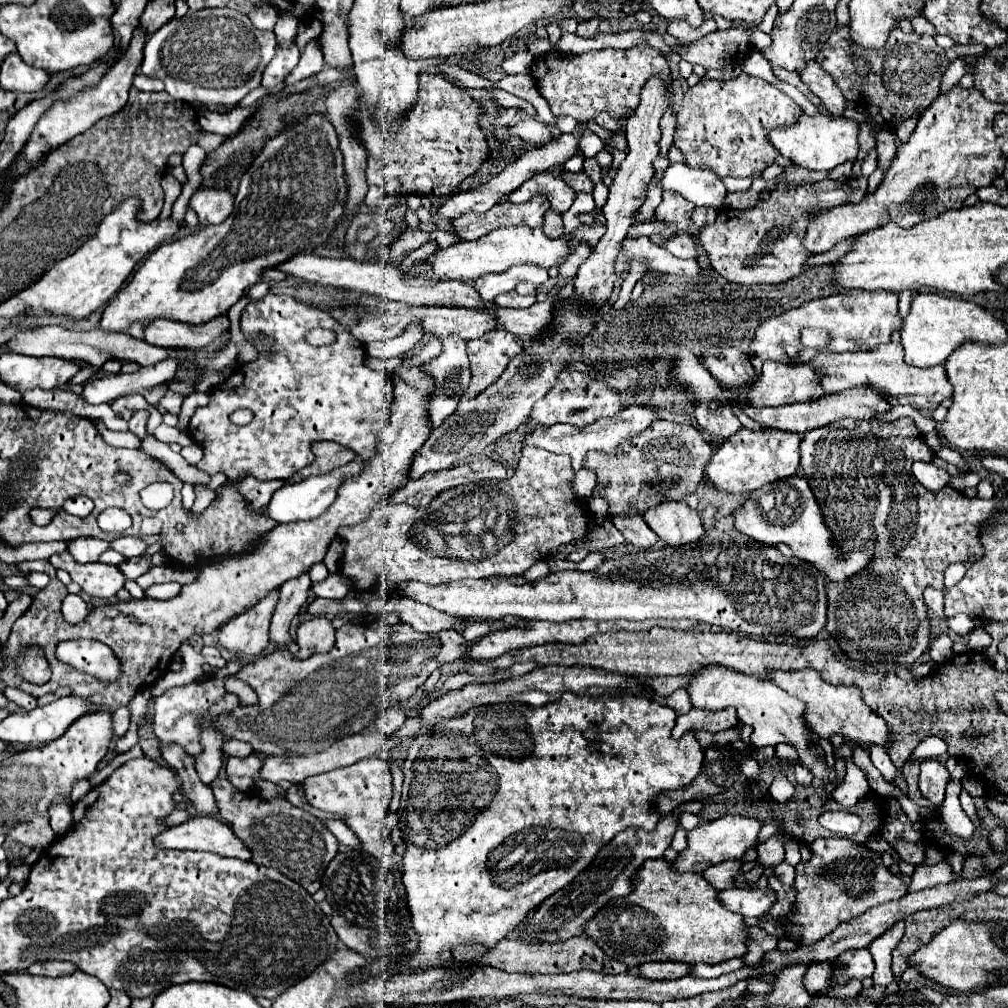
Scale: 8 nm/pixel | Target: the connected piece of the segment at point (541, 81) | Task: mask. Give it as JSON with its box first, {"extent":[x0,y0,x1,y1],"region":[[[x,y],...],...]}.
{"extent":[531,45,673,123],"region":[[[639,45],[633,49],[589,51],[589,53],[581,53],[581,55],[559,55],[559,53],[541,55],[541,57],[533,59],[531,75],[535,79],[535,87],[537,87],[539,95],[549,103],[551,111],[555,115],[569,115],[577,121],[589,121],[589,119],[595,119],[599,113],[607,113],[611,119],[625,123],[627,117],[631,117],[635,113],[635,109],[639,105],[641,89],[647,83],[647,79],[653,75],[659,75],[667,83],[670,93],[673,94],[673,79],[667,59],[649,45]]]}

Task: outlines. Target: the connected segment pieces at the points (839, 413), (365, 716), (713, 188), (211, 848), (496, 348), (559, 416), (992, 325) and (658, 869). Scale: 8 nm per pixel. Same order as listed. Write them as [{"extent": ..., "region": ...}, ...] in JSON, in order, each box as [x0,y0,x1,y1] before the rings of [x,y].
[{"extent":[743,389,891,433],"region":[[[847,389],[845,393],[821,397],[817,401],[805,401],[805,403],[791,403],[791,405],[781,405],[781,407],[769,407],[769,409],[743,409],[745,415],[749,415],[753,421],[781,429],[781,431],[791,431],[791,433],[807,433],[811,429],[817,429],[819,425],[833,423],[843,417],[855,417],[855,419],[873,419],[879,411],[891,409],[889,401],[881,401],[877,393],[869,393],[869,389]]]},{"extent":[229,617,467,755],"region":[[[382,617],[376,619],[376,623],[374,620],[368,624],[343,625],[337,629],[337,643],[331,653],[313,655],[309,661],[293,661],[293,655],[289,653],[267,653],[261,661],[255,661],[255,665],[245,665],[245,669],[241,669],[235,677],[259,695],[259,705],[241,705],[241,709],[229,717],[229,737],[249,741],[255,753],[261,755],[317,753],[341,737],[361,733],[379,711],[393,707],[395,701],[409,699],[427,681],[433,669],[459,661],[465,651],[467,643],[455,629],[419,633],[405,623],[389,625]]]},{"extent":[659,163,727,207],"region":[[[673,163],[665,171],[665,177],[659,181],[659,187],[673,189],[681,193],[687,201],[705,207],[721,207],[727,195],[721,177],[717,177],[711,169],[691,169],[689,165]]]},{"extent":[153,817,249,859],"region":[[[193,817],[181,825],[169,827],[153,839],[159,849],[189,849],[207,851],[221,857],[249,859],[249,853],[241,841],[233,835],[229,825],[215,817]]]},{"extent":[463,329,523,399],"region":[[[501,329],[469,341],[467,353],[473,377],[463,397],[473,399],[497,381],[497,377],[507,369],[507,365],[515,355],[523,353],[523,345],[519,345],[511,333]]]},{"extent":[531,369,627,429],"region":[[[563,369],[557,375],[553,389],[541,401],[537,401],[533,405],[531,419],[535,419],[543,427],[549,427],[555,423],[567,423],[567,425],[581,429],[581,427],[591,425],[593,421],[603,419],[603,417],[613,417],[613,415],[621,413],[625,407],[627,407],[627,401],[623,401],[619,397],[619,393],[615,389],[611,389],[607,383],[603,383],[601,379],[593,379],[579,371]]]},{"extent":[901,293,1007,367],"region":[[[921,293],[911,301],[909,315],[901,329],[901,343],[905,347],[905,363],[913,367],[935,367],[967,339],[1001,345],[1007,341],[1007,331],[993,313],[981,309],[971,301],[959,297],[939,297],[935,293]]]},{"extent":[585,859,747,967],"region":[[[649,859],[637,873],[633,873],[633,891],[625,897],[611,899],[601,907],[585,925],[585,933],[603,949],[611,959],[625,963],[627,967],[639,967],[649,961],[681,961],[681,963],[707,963],[715,965],[747,953],[745,923],[739,913],[729,913],[717,903],[717,891],[701,873],[675,873],[663,859]]]}]

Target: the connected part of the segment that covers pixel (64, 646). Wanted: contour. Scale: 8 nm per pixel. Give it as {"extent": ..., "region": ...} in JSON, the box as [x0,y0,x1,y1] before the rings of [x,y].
{"extent":[57,639,121,681],"region":[[[73,639],[57,645],[59,661],[77,667],[77,671],[97,675],[103,681],[113,681],[121,675],[121,663],[113,651],[93,639]]]}

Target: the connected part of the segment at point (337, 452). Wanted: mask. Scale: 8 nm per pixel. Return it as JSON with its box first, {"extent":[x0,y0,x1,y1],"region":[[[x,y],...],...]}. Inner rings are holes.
{"extent":[289,441,357,483],"region":[[[317,441],[317,443],[313,443],[313,455],[315,455],[315,461],[309,467],[303,467],[301,471],[297,471],[289,479],[289,483],[303,481],[309,475],[333,471],[337,467],[343,467],[343,465],[351,463],[357,457],[353,451],[341,449],[337,443],[329,443],[329,441]]]}

